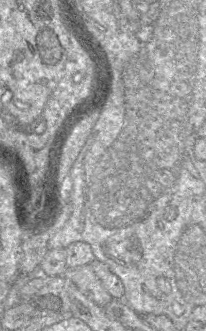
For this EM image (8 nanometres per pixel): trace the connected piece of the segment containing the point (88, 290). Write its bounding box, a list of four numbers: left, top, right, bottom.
[63,264,112,307]

